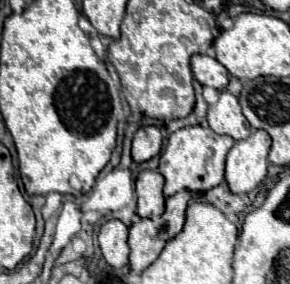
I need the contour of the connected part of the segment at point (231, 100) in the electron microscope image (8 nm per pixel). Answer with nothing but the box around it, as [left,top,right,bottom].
[207,90,251,140]

